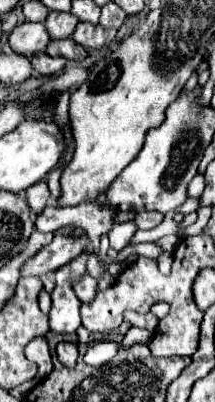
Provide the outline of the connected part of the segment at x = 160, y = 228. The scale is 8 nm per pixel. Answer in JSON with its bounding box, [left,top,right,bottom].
[128,211,179,247]

